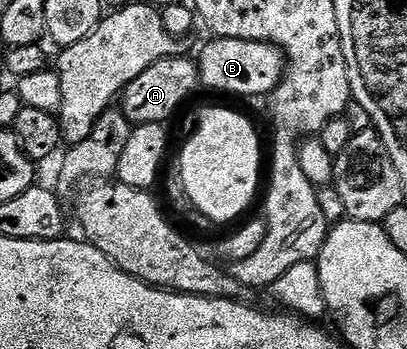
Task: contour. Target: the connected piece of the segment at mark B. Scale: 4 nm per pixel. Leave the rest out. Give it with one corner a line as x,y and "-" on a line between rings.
217,37
209,42
198,56
200,85
203,88
213,89
216,93
233,93
236,97
267,98
284,80
286,58
277,45
229,37

